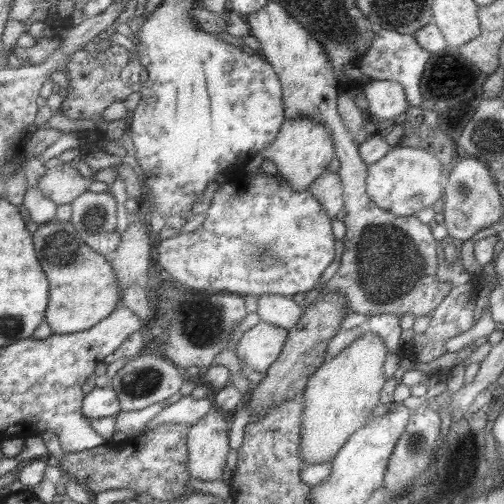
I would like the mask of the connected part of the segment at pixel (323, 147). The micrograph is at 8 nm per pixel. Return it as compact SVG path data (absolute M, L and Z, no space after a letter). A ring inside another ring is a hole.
M314 118L286 119L278 137L260 155L273 162L278 169L278 177L289 185L294 193L300 193L309 187L324 173L335 159L334 142L329 130Z

